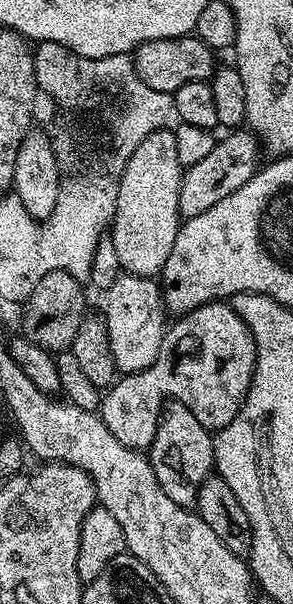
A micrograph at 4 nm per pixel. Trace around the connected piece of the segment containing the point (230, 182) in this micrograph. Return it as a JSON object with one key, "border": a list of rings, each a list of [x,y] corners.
{"border":[[[241,127],[236,131],[224,134],[225,138],[214,140],[211,155],[207,155],[199,163],[188,166],[181,174],[179,187],[179,211],[182,218],[203,215],[203,211],[215,207],[219,199],[227,199],[231,191],[239,191],[247,179],[251,179],[259,168],[257,156],[262,156],[263,149],[258,138],[248,128]]]}

